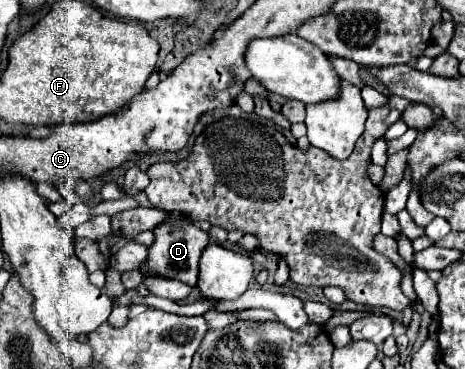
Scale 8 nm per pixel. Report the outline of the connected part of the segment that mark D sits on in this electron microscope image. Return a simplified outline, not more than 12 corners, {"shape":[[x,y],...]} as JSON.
{"shape":[[173,214],[141,272],[195,286],[209,234]]}

